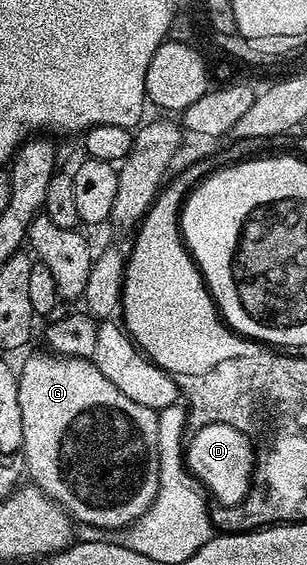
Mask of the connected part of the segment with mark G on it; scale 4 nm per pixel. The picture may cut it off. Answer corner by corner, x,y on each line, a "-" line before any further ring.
44,353
45,355
33,355
25,364
21,371
16,372
17,393
19,395
19,413
23,421
23,445
21,452
25,454
24,470
27,472
28,482
47,496
54,499
62,509
69,514
70,519
85,527
98,527
103,533
117,531
128,528
134,523
155,501
157,490
159,489
159,421
157,412
147,409
147,405
138,405
136,401
131,401
131,397
126,397
99,373
92,359
80,359
79,357
67,357
66,355
55,355

